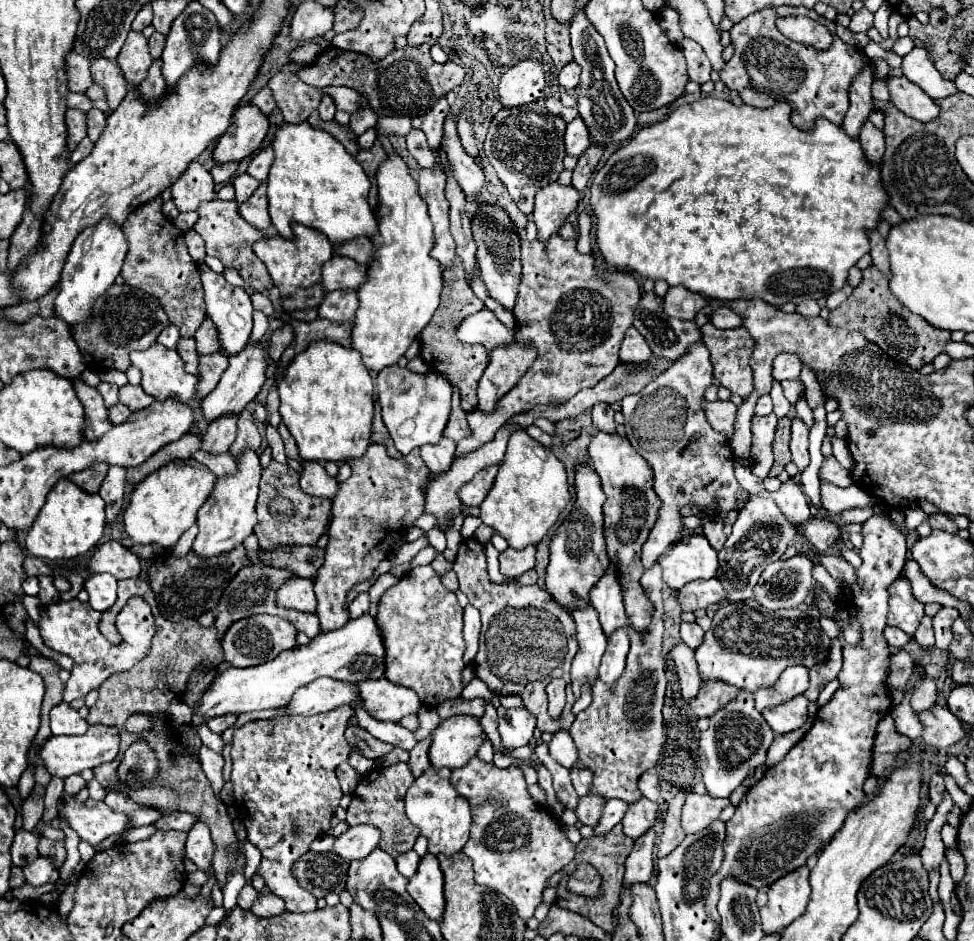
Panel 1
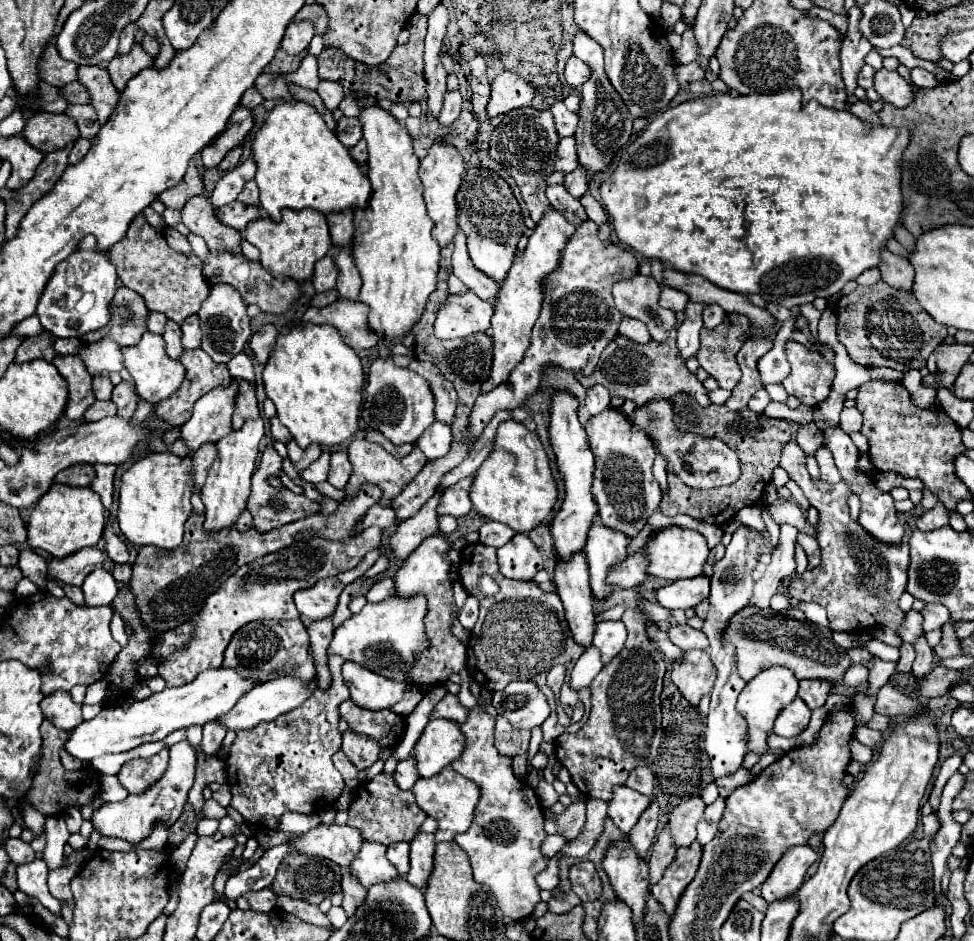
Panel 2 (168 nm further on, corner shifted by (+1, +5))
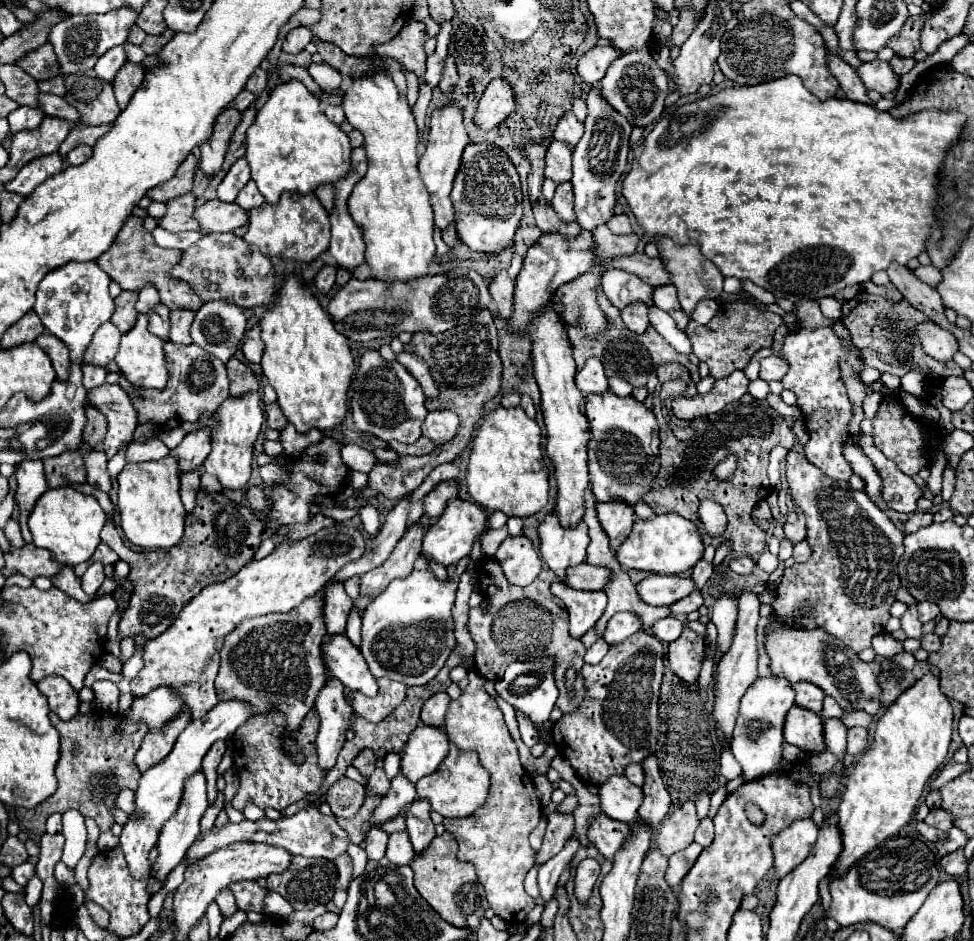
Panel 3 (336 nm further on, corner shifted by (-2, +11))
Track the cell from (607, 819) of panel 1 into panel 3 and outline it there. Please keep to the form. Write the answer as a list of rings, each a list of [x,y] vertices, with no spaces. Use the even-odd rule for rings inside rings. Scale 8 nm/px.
[[[574,833],[574,835],[566,841],[564,849],[540,867],[540,871],[538,871],[538,887],[540,887],[540,897],[544,897],[544,901],[550,901],[550,897],[554,895],[558,877],[560,877],[562,871],[570,865],[572,857],[576,855],[578,849],[580,849],[580,841],[578,841],[578,835]]]

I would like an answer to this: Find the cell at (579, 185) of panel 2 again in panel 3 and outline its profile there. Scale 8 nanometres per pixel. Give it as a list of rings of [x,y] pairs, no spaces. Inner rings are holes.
[[[570,181],[558,185],[556,195],[552,199],[552,205],[554,205],[554,211],[564,221],[574,221],[574,189],[572,189]]]

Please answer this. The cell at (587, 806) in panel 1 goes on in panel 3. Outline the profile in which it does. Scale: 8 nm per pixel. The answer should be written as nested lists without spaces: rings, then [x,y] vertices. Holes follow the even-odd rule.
[[[552,811],[548,815],[548,827],[546,827],[544,843],[538,849],[536,863],[542,865],[550,857],[554,857],[562,849],[562,845],[566,843],[566,837],[570,837],[570,833],[574,833],[574,815],[572,813]]]

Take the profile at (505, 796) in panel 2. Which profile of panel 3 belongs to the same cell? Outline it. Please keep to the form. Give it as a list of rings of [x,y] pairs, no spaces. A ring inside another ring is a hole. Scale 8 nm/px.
[[[468,671],[468,687],[450,703],[446,713],[446,733],[460,751],[474,751],[482,767],[490,773],[492,785],[486,803],[466,819],[444,819],[444,827],[458,841],[458,859],[474,863],[486,899],[492,911],[510,925],[524,923],[536,901],[524,889],[524,877],[536,863],[536,851],[528,843],[528,835],[540,823],[540,799],[532,777],[518,759],[518,747],[508,733],[502,711],[484,689],[484,677]]]

